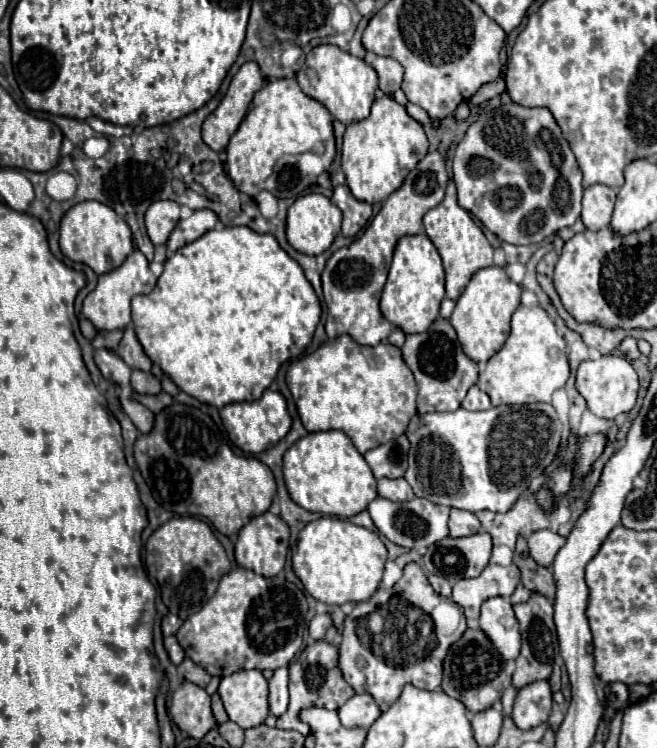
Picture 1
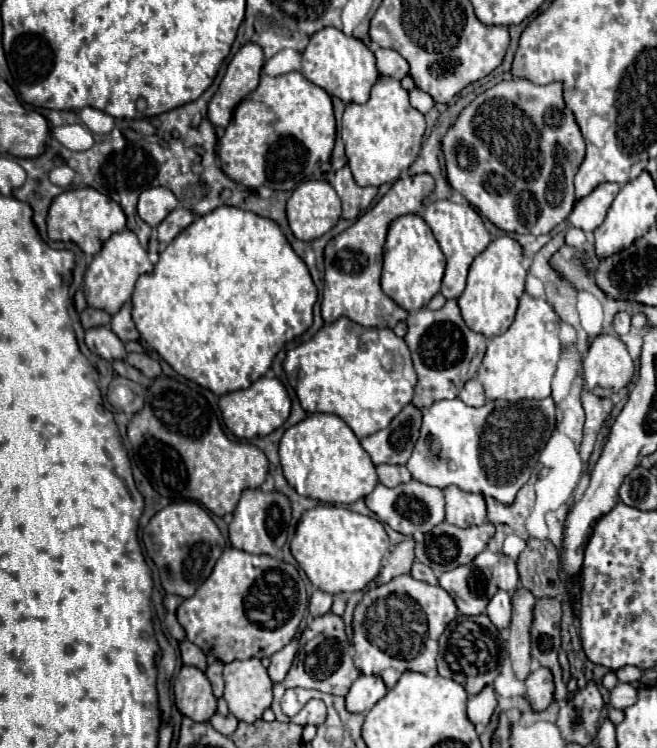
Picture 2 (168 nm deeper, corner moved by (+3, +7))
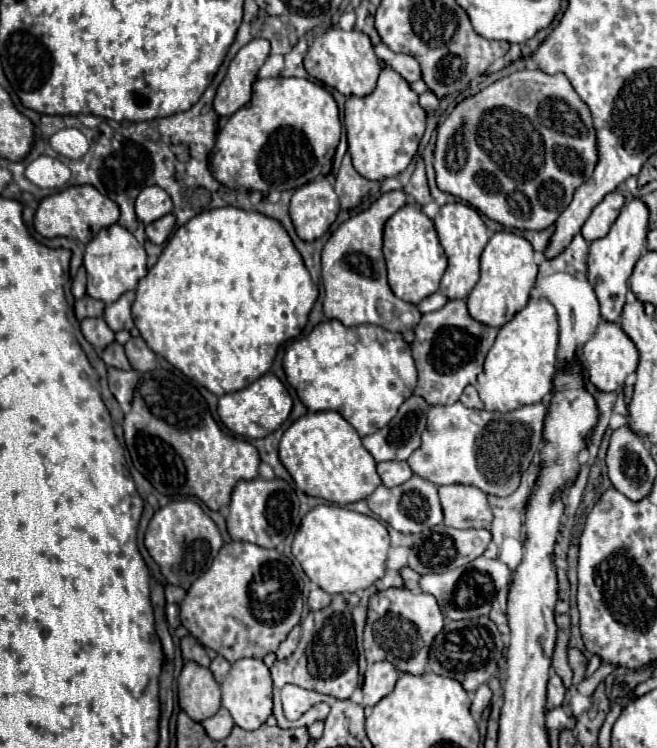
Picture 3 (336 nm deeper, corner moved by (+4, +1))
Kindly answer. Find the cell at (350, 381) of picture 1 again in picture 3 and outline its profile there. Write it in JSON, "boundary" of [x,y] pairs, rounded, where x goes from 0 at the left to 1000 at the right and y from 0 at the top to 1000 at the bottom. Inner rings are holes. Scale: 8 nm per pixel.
{"boundary":[[[514,426],[484,432],[472,448],[444,456],[432,472],[432,496],[438,512],[451,520],[457,536],[469,544],[469,549],[514,549],[545,576],[548,584],[588,571],[591,563],[603,555],[606,544],[627,528],[633,517],[627,467],[609,445],[588,443],[575,434],[524,437]]]}

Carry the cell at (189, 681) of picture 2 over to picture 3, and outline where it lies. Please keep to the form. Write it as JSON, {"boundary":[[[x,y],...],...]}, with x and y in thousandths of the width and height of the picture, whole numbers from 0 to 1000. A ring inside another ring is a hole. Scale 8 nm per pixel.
{"boundary":[[[295,884],[280,889],[271,905],[271,940],[298,964],[311,964],[332,951],[335,916],[317,892]]]}

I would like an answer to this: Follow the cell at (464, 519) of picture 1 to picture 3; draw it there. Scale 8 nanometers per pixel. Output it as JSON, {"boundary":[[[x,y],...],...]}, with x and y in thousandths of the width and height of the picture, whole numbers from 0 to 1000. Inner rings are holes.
{"boundary":[[[673,648],[667,651],[676,680],[676,702],[694,707],[746,707],[749,683],[740,659],[721,648]]]}

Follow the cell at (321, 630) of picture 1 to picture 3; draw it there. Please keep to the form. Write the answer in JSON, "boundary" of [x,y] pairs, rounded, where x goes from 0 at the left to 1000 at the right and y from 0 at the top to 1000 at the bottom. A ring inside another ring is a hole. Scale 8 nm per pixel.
{"boundary":[[[475,785],[472,795],[469,795],[469,809],[472,809],[472,814],[484,817],[487,811],[499,811],[499,806],[502,806],[502,795],[499,795],[493,787],[487,787],[487,785]]]}

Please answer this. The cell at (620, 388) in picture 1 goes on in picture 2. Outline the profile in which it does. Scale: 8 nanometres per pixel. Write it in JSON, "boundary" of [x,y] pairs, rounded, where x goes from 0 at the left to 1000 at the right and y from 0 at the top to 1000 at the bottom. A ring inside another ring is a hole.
{"boundary":[[[927,445],[912,448],[887,480],[890,517],[915,533],[951,520],[963,499],[967,491],[951,459]]]}

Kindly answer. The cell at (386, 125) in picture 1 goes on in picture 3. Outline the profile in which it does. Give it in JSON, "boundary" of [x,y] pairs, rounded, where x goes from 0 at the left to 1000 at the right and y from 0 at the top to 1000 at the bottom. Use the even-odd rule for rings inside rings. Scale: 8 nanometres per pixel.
{"boundary":[[[584,90],[575,114],[563,127],[533,127],[524,146],[524,167],[530,175],[530,205],[542,229],[557,239],[591,239],[606,234],[627,215],[648,172],[648,148],[636,138],[636,127],[624,111],[600,92]]]}

